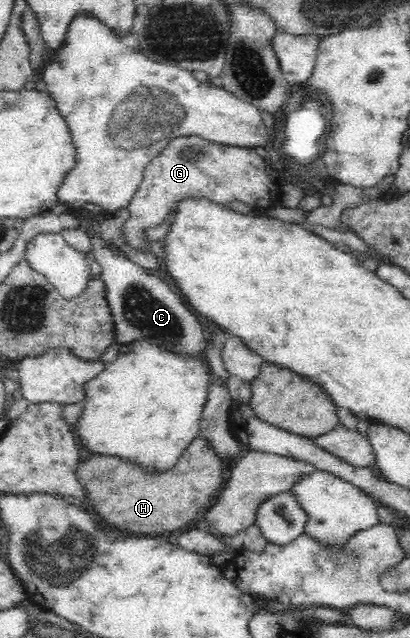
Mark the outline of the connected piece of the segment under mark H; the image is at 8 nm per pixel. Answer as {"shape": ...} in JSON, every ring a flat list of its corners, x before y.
{"shape":[[198,435,173,470,145,476,144,466,137,468,129,462,123,466,119,458,93,455,77,465,76,477,87,493,83,502,105,525,121,532,160,536,189,524,197,516,216,490,223,486,221,470,222,458,217,457,206,439]]}

